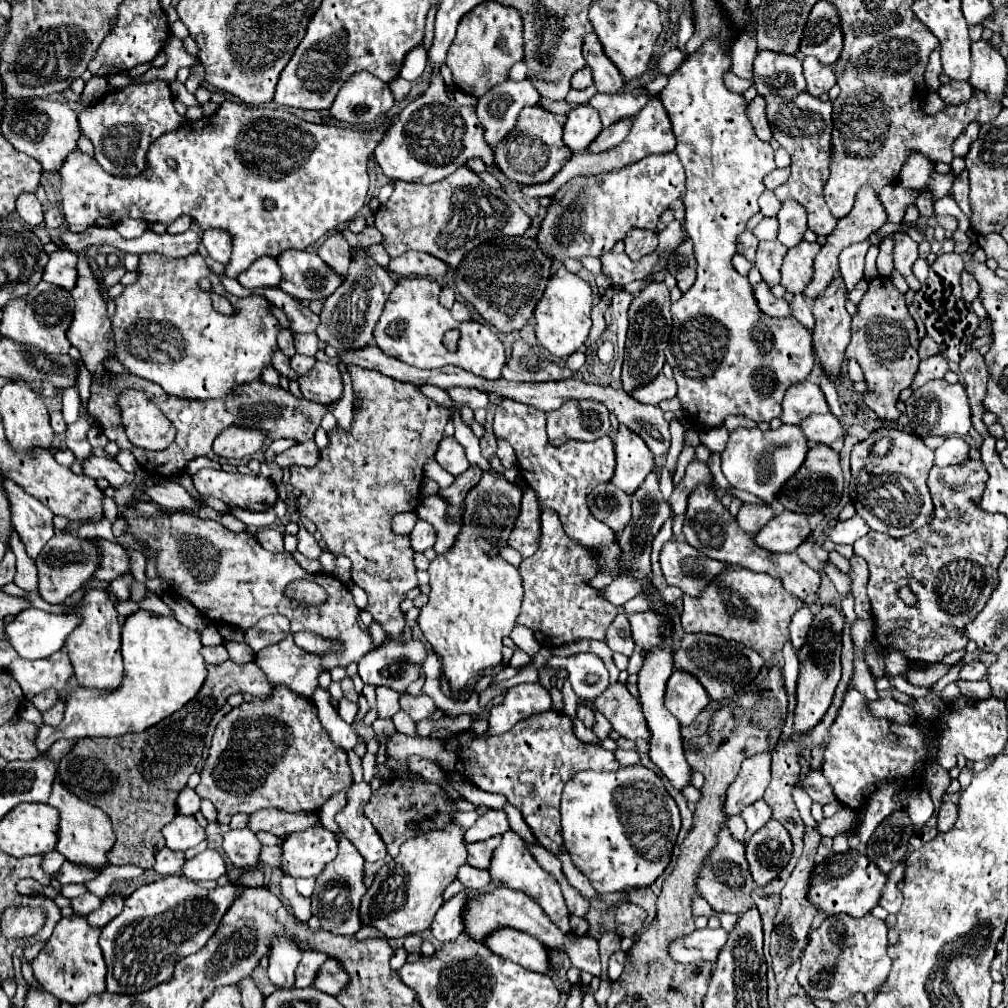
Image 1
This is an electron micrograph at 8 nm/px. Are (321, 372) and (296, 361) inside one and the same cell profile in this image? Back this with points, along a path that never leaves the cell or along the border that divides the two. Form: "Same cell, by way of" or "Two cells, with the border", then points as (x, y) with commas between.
Two cells, with the border (299, 376), (305, 375), (309, 370), (312, 370), (312, 367), (314, 366), (314, 363), (317, 360)

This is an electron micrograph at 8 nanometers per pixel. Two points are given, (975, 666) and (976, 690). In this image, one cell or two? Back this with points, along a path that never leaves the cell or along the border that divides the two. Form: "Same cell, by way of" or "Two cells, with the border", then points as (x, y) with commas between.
Two cells, with the border (960, 680), (976, 682), (986, 678)

